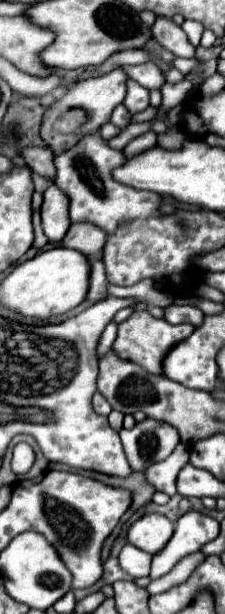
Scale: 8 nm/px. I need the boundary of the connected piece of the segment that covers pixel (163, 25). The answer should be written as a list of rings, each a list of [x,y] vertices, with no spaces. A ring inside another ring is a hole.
[[[157,17],[153,27],[153,37],[171,53],[175,53],[177,57],[187,57],[187,59],[195,59],[195,47],[189,43],[187,35],[183,33],[183,29],[179,25],[173,23],[173,19],[169,17]]]

